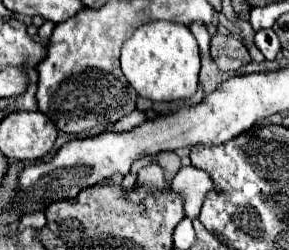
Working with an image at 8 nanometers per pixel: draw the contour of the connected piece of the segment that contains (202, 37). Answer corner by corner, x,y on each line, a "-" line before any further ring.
191,24
189,28
191,28
191,32
193,32
193,36
195,36
197,44
199,44
201,54
209,56
209,32
207,32
207,28
203,24

